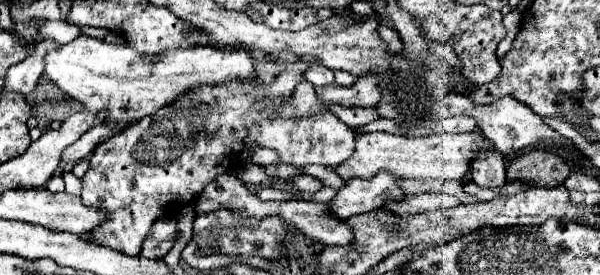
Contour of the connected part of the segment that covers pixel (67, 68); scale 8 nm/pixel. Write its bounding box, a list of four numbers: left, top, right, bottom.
[46,35,256,123]

